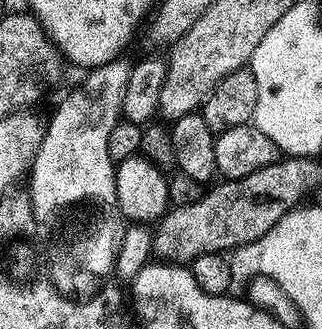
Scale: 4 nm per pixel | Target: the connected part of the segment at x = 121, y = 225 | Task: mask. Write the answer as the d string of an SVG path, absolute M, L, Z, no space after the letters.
M120 57L100 67L92 67L86 72L80 87L75 87L59 103L59 108L45 124L40 147L29 166L31 187L29 194L33 213L42 234L48 235L47 255L49 274L56 289L68 297L90 297L104 286L103 279L115 269L117 249L121 249L121 237L125 237L128 224L117 205L115 169L117 164L109 157L109 133L117 125L123 114L125 85L129 85L132 64Z

